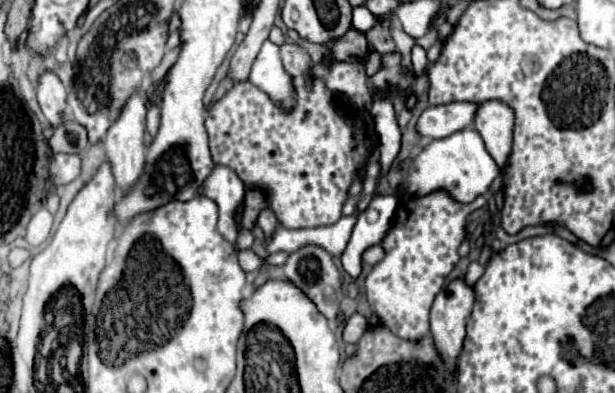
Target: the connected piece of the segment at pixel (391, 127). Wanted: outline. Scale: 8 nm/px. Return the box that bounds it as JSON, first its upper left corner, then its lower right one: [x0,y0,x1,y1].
[371,91,401,177]

